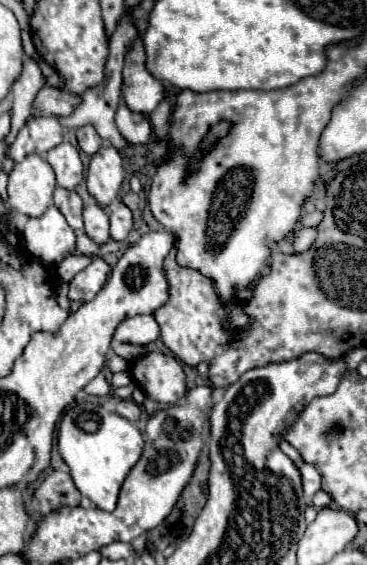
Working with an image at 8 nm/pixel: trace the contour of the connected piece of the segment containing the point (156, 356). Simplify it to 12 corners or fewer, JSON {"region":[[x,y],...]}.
{"region":[[146,352],[128,372],[146,396],[176,404],[186,374],[170,354]]}

